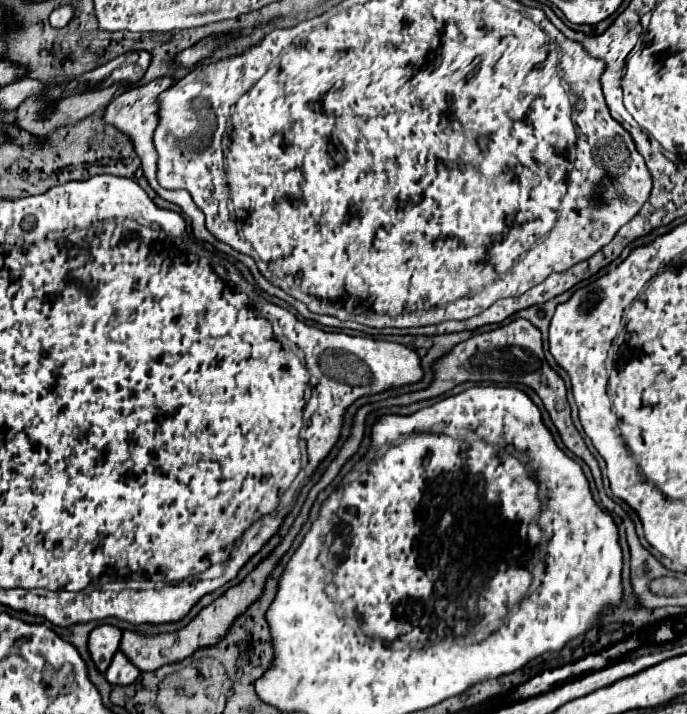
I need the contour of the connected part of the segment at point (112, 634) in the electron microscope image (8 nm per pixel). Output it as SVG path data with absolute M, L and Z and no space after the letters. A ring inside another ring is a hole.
M99 625L89 635L89 653L101 673L107 671L113 655L119 649L123 631L115 625Z

